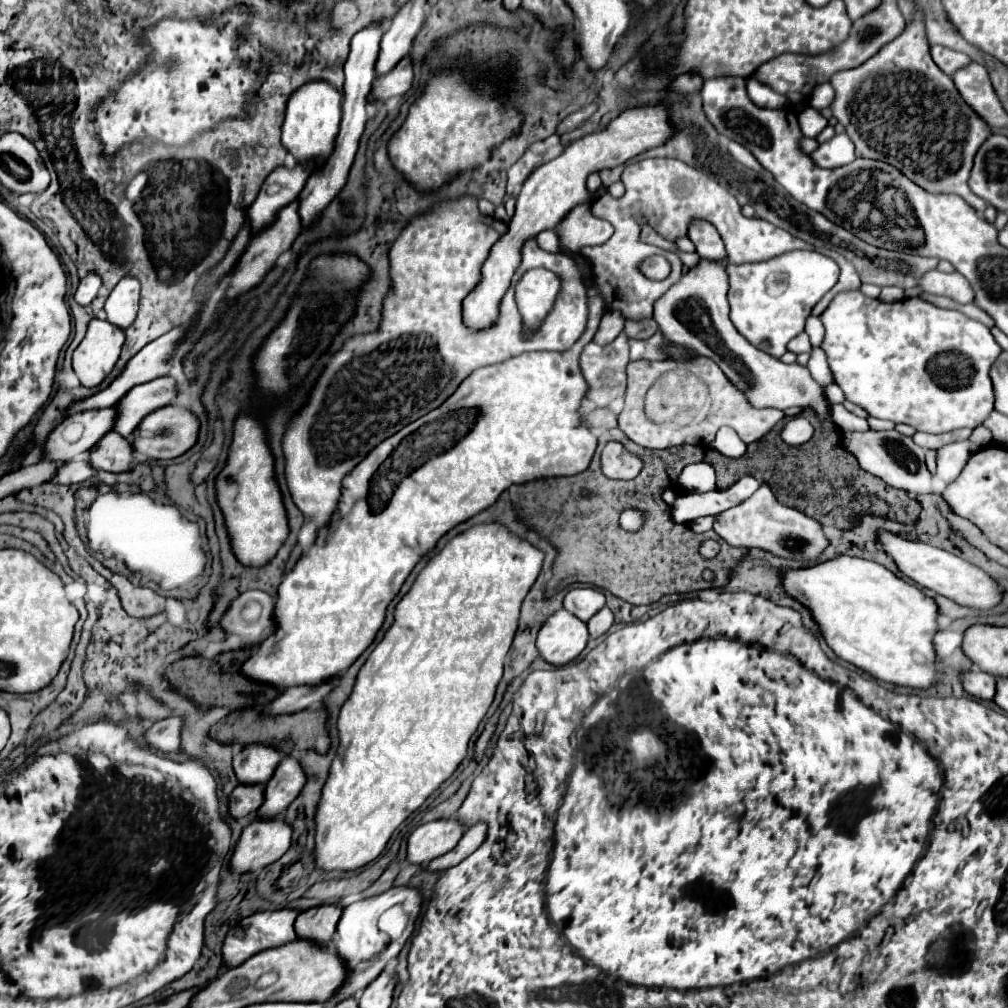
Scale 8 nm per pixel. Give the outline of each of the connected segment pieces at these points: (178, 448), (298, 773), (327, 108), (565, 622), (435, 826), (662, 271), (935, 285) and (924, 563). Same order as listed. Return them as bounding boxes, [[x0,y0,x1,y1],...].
[[133,406,199,460],[255,756,305,820],[283,80,341,166],[537,608,587,666],[407,818,463,864],[641,256,671,280],[921,270,975,304],[879,532,1003,610]]

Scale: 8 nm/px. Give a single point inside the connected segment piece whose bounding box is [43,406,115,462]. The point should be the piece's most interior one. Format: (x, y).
(76, 434)

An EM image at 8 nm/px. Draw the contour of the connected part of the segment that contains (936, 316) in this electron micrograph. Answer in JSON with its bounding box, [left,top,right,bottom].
[821,290,1003,434]

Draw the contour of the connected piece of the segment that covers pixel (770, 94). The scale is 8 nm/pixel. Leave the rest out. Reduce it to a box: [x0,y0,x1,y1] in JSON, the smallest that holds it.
[747,78,787,108]

